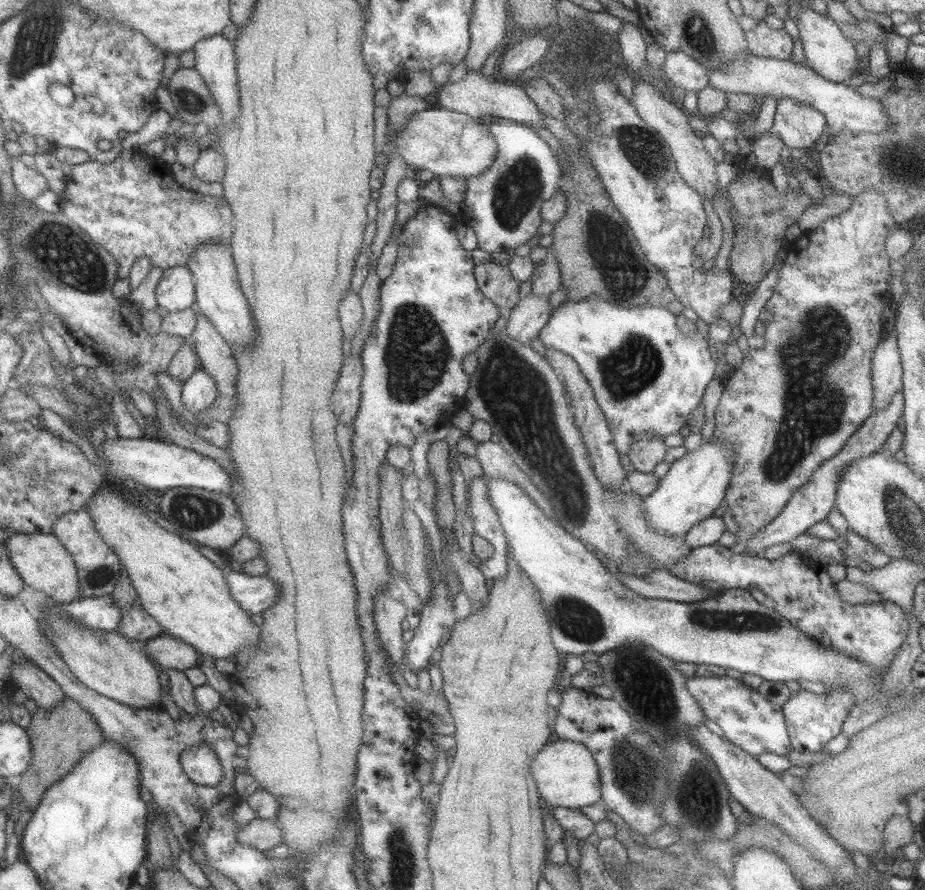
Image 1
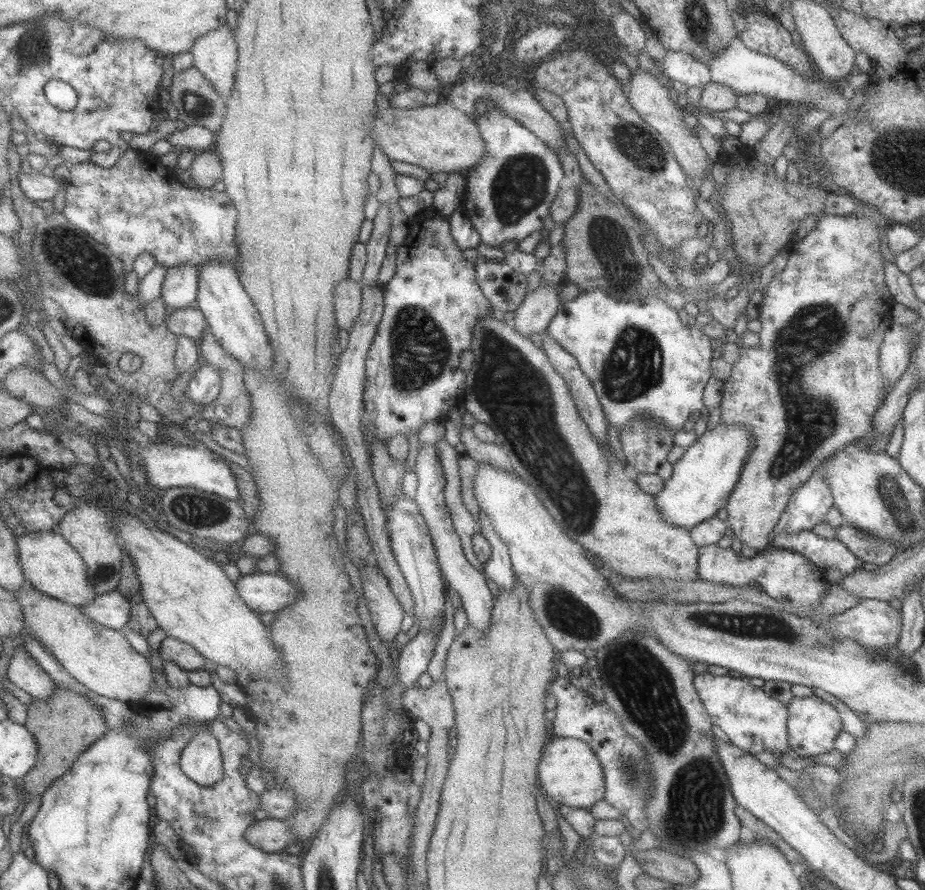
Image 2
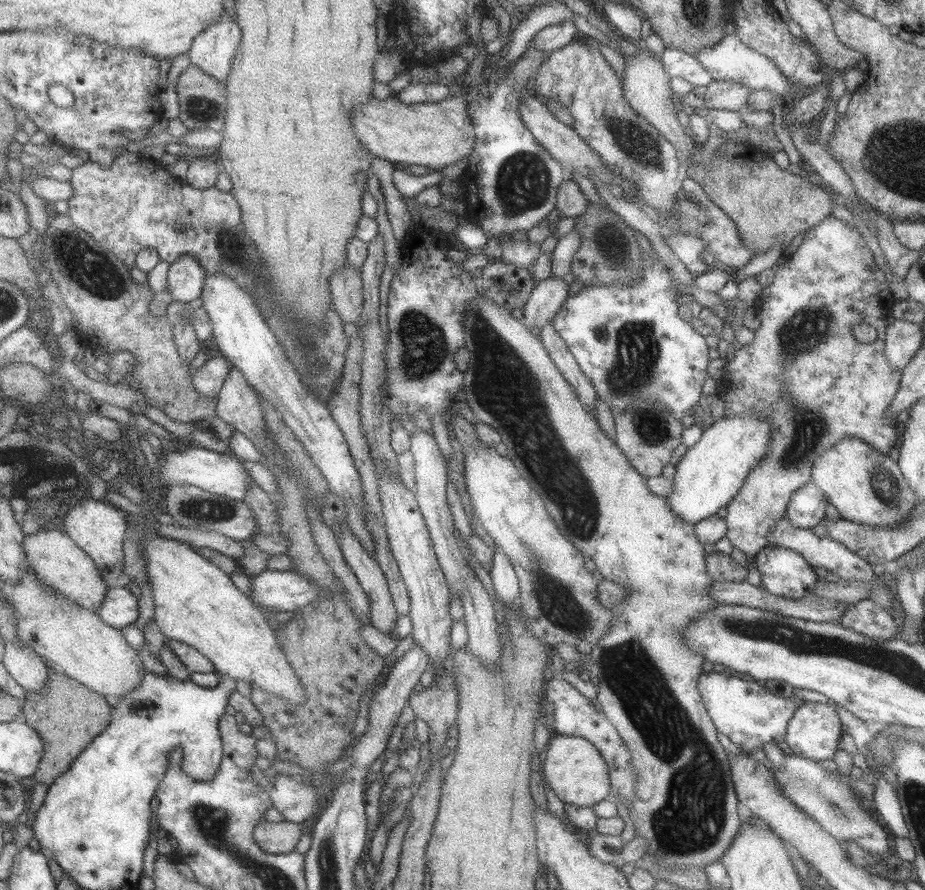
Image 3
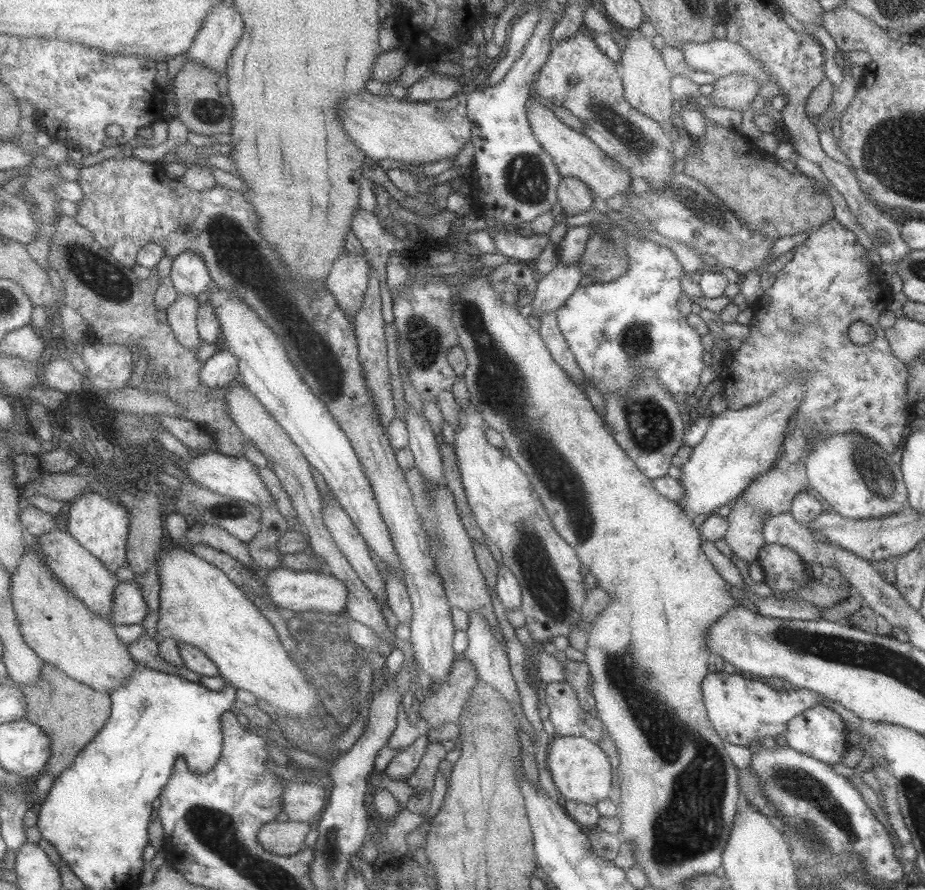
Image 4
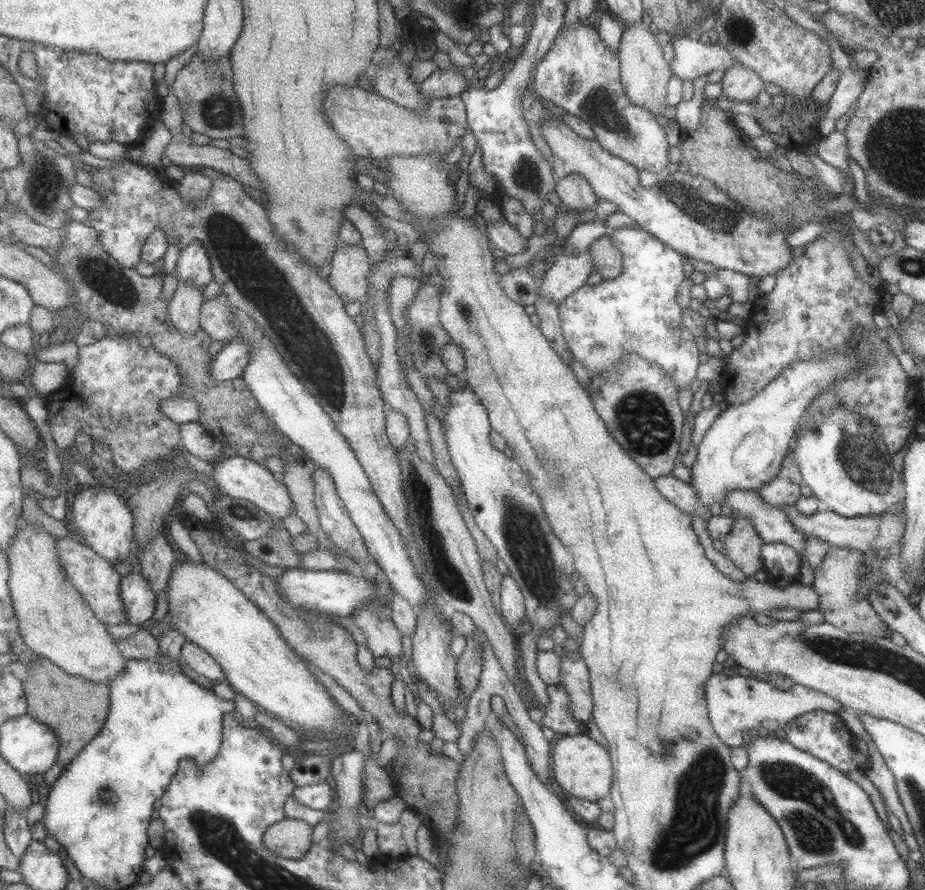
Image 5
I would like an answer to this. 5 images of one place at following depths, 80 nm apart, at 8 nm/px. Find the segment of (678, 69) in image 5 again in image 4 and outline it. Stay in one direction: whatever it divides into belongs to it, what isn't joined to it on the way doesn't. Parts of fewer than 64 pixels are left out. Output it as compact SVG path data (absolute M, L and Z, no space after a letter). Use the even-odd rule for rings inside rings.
M725 37L701 44L688 42L679 50L692 69L708 72L716 79L740 72L754 78L759 85L770 80L753 55Z

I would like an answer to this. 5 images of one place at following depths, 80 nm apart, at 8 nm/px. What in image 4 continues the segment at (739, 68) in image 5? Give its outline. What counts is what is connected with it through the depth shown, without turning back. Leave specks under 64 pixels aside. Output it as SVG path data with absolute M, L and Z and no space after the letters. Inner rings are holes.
M734 72L716 79L708 98L715 107L741 110L740 108L744 108L755 98L758 87L754 78Z

